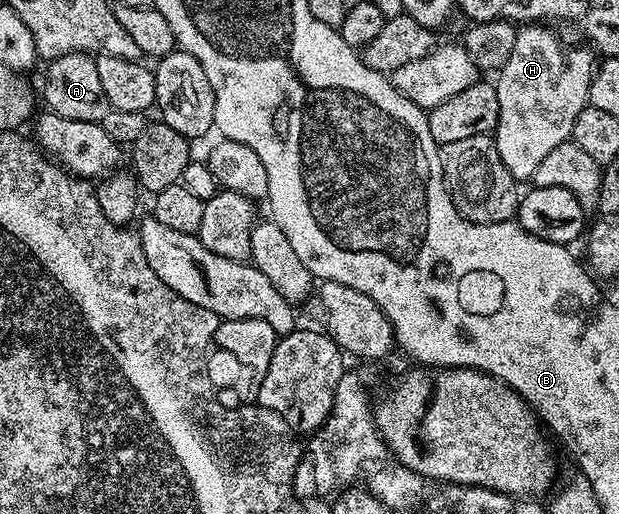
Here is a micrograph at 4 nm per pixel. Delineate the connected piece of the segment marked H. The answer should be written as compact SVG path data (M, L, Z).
M539 22L520 27L512 53L509 54L503 68L497 72L499 80L494 81L499 117L493 139L497 146L497 154L501 154L501 162L505 162L505 170L513 174L516 182L530 181L537 166L541 166L541 161L553 150L557 150L557 146L571 140L573 122L577 122L577 114L581 114L581 110L588 107L589 90L595 77L596 53L587 46L566 48L547 28L550 27Z

